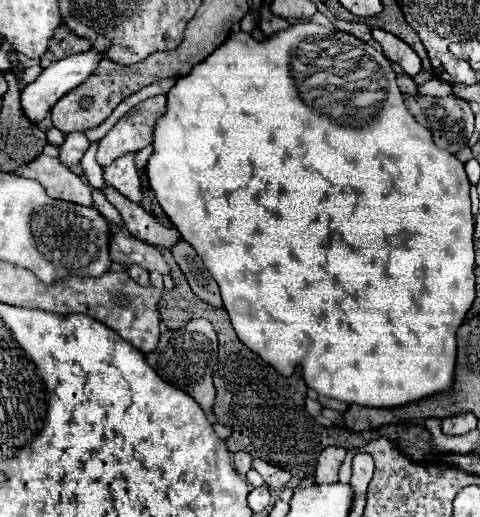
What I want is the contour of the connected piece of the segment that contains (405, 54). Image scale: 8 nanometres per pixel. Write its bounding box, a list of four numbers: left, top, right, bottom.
[372,28,422,78]

